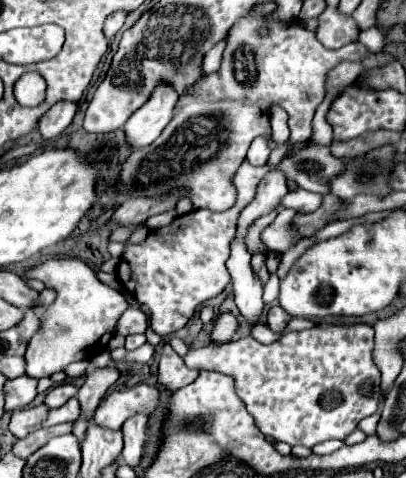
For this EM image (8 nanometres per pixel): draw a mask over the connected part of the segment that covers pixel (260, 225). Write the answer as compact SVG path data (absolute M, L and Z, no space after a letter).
M276 208L267 216L263 216L257 219L249 226L246 234L246 246L251 256L259 252L264 254L269 253L269 250L263 245L260 240L260 234L262 230L266 228L266 226L268 226L268 224L272 223L275 220L278 213L279 209Z

